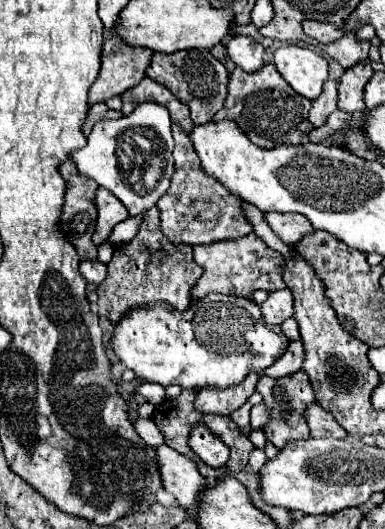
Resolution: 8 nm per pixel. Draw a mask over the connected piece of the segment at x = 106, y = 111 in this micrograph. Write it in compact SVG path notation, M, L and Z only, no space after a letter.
M103 102L101 104L93 104L91 108L89 108L89 112L87 112L87 120L83 122L83 134L87 136L89 134L89 130L91 130L91 126L95 124L95 122L99 122L99 120L109 120L109 118L121 118L123 114L121 112L117 112L117 110L111 110L111 108L107 108Z

